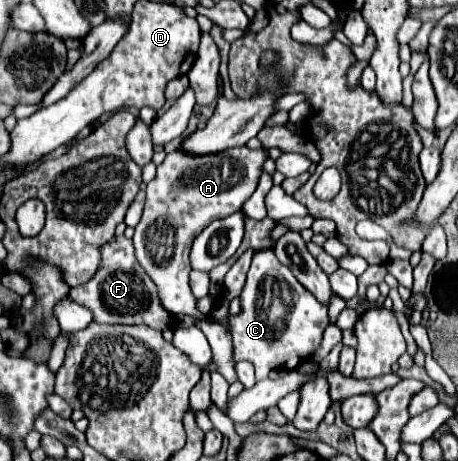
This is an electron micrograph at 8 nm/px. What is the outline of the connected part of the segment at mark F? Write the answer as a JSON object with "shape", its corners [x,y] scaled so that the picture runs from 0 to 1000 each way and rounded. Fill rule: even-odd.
{"shape":[[[251,512],[221,534],[221,573],[212,581],[212,594],[190,616],[155,625],[155,646],[199,672],[203,694],[216,703],[317,703],[352,720],[373,711],[378,703],[378,681],[356,668],[343,620],[295,560],[290,521],[273,512]]]}

